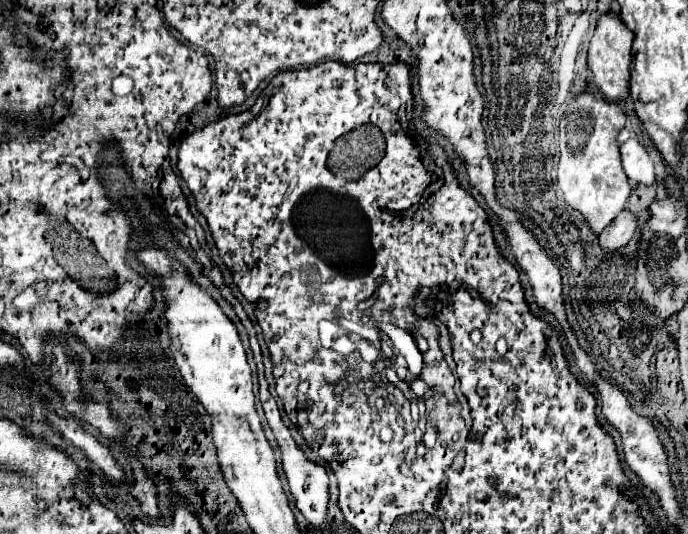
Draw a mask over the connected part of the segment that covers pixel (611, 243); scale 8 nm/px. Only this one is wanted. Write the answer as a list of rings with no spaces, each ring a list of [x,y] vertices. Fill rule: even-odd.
[[[628,210],[620,212],[620,216],[616,216],[616,220],[612,220],[612,224],[608,224],[608,228],[604,228],[604,232],[600,234],[600,246],[606,250],[616,250],[626,246],[634,236],[636,226],[638,226],[636,214]]]

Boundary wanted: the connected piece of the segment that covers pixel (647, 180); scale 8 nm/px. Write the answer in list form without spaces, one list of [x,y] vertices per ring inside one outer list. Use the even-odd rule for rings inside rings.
[[[630,138],[628,142],[624,142],[620,146],[620,152],[622,152],[624,172],[626,172],[626,176],[630,178],[632,184],[650,186],[656,180],[654,162],[648,156],[646,148],[636,138]]]

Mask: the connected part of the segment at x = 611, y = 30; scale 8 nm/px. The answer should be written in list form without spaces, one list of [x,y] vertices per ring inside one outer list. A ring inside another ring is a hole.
[[[604,14],[600,16],[594,36],[590,40],[590,50],[588,50],[588,66],[594,72],[594,82],[600,88],[600,92],[612,100],[612,102],[622,102],[628,94],[628,80],[630,80],[630,62],[632,62],[632,30],[626,28],[626,24],[620,20],[616,14]]]

